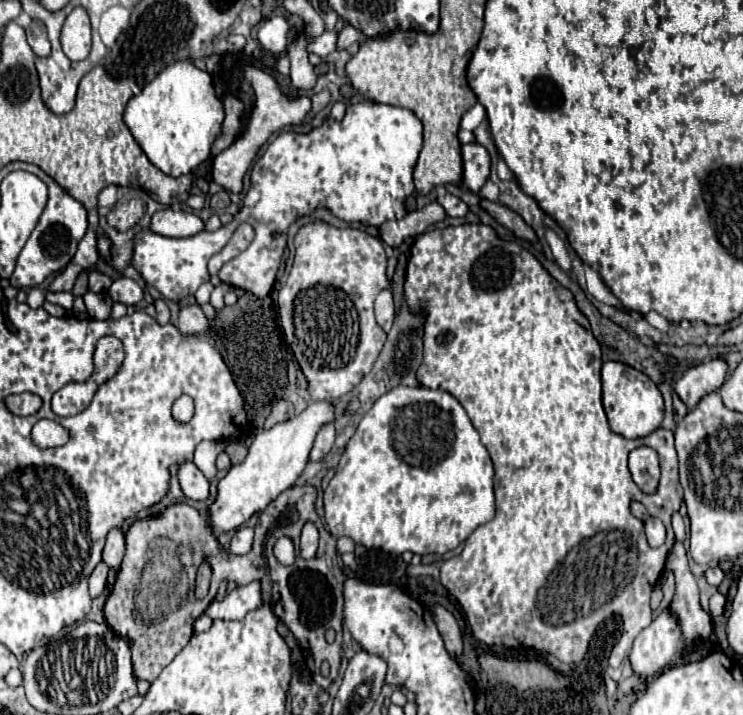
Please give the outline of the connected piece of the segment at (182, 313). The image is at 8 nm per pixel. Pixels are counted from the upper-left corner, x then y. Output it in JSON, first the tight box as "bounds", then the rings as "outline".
{"bounds":[177,304,209,334],"outline":[[[191,304],[179,310],[179,324],[177,328],[183,334],[205,334],[209,330],[209,320],[205,318],[199,304]]]}

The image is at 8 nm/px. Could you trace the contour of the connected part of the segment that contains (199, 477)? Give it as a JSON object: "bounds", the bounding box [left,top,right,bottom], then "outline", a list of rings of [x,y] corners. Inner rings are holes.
{"bounds":[179,462,209,500],"outline":[[[193,462],[181,464],[179,482],[189,500],[205,500],[209,496],[209,482]]]}

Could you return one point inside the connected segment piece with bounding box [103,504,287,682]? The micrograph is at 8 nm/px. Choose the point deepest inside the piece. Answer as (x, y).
(148, 585)

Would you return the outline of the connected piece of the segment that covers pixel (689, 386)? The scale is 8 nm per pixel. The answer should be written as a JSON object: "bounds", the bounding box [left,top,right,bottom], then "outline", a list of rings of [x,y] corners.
{"bounds":[673,358,727,408],"outline":[[[721,358],[697,364],[683,372],[673,384],[675,394],[685,402],[687,408],[695,408],[705,394],[711,394],[723,386],[727,378],[727,364]]]}

